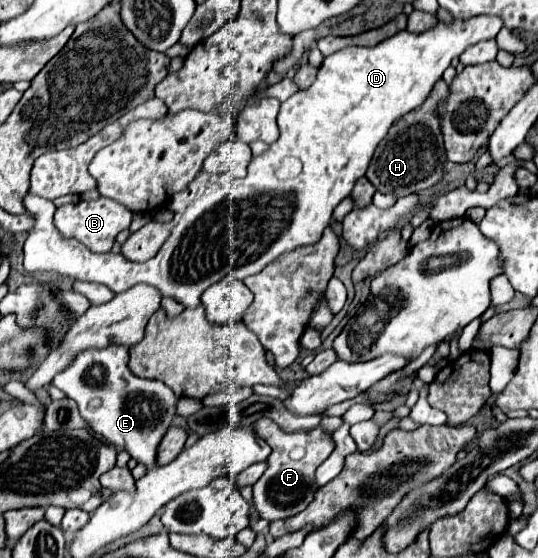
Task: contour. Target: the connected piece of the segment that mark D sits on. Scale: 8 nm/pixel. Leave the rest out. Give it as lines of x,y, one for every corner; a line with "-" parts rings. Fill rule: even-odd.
476,16
468,20
452,18
450,22
438,22
432,30
420,34
402,30
392,38
380,42
378,46
350,46
328,56
318,68
316,82
310,88
300,90
292,98
282,102
278,112
280,138
274,144
270,144
266,152
252,158
246,178
224,182
224,174
212,176
208,180
206,192
182,212
180,220
172,228
160,252
148,262
130,262
122,254
112,252
96,254
90,252
78,240
64,238
54,226
54,202
34,194
26,194
24,208
26,214
34,218
34,226
32,230
28,230
26,238
26,272
58,272
74,280
104,284
114,292
124,292
134,284
146,282
150,286
156,286
162,292
162,296
176,298
186,308
196,308
200,304
202,292
208,286
220,282
236,268
242,266
242,278
246,278
258,274
266,264
276,260
280,254
292,252
298,246
318,242
324,228
330,226
332,210
352,192
354,182
364,176
368,162
372,160
372,154
376,150
376,144
388,134
390,126
408,110
418,108
426,100
434,82
442,78
442,72
450,66
452,58
458,58
468,46
480,40
496,38
500,28
502,22
496,16

